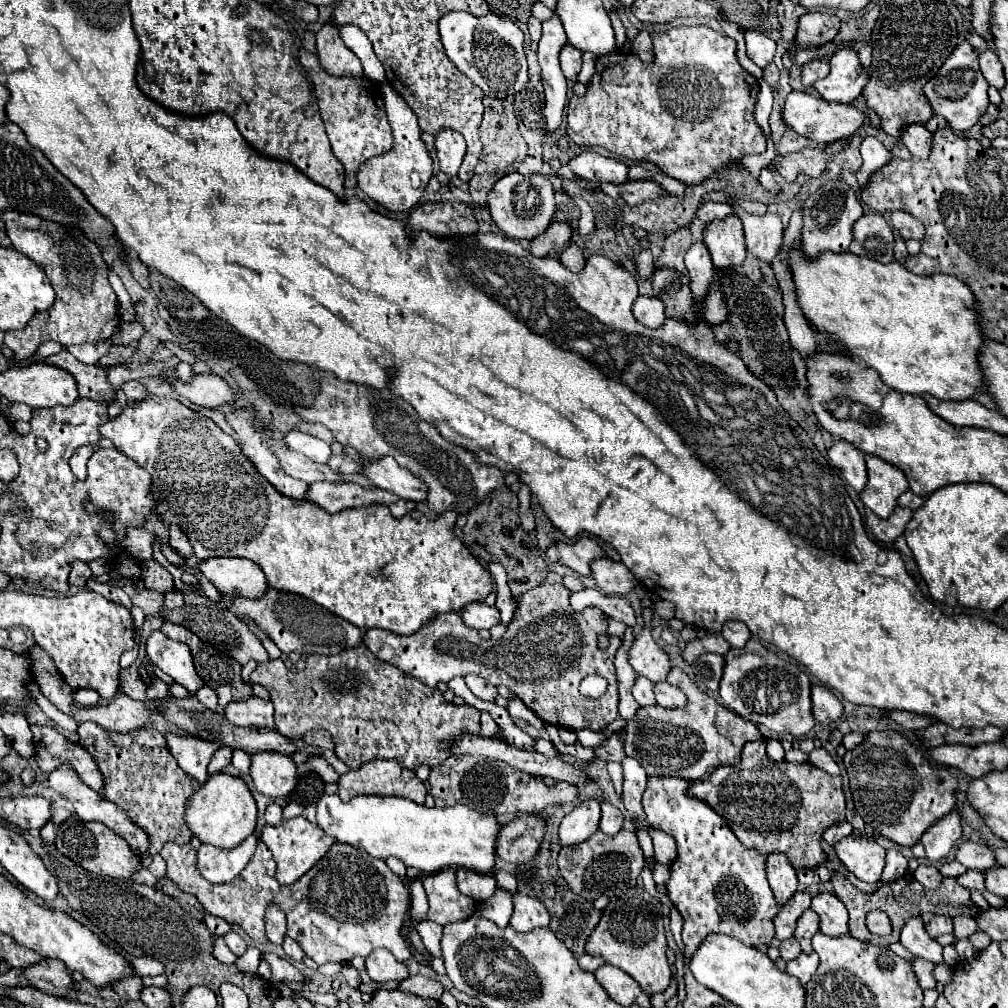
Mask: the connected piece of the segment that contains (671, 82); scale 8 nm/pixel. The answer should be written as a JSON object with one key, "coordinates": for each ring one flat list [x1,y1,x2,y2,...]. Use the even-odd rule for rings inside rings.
{"coordinates":[[679,26,667,32,653,32,651,40,655,60,649,64,641,62,633,52,615,52,601,58,605,66,595,68,587,92,573,96,567,104,567,136,581,148,597,146,621,160,651,162,687,186,699,186,707,178,721,176,725,170,741,164,741,158,747,154,763,154,767,140,753,118,759,84,739,64,735,40,707,26]]}

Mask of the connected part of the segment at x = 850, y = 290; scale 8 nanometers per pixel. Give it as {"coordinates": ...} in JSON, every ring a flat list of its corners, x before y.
{"coordinates":[[801,242,789,248,789,266,795,298,807,322,817,332,841,342,851,358,863,360,867,366,875,368,889,388,915,396,931,394,939,400,967,400,977,390,983,390,977,364,983,334,977,326,973,292,959,278,947,274,917,276,899,262,881,264,851,252,821,252,817,260,809,260,805,252,801,252]]}

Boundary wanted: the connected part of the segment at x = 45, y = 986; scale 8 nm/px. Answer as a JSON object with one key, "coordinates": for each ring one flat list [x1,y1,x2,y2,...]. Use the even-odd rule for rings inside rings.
{"coordinates":[[43,958,33,968,25,968,23,972,25,972,25,978,29,980,29,986,33,986,41,992,47,992,47,994,67,996,73,988,71,974,67,972,65,964,61,964,61,960]]}

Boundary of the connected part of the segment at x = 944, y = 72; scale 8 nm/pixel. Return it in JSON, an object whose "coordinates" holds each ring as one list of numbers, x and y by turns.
{"coordinates":[[961,42,953,54,945,60,945,64,939,68,939,72,935,74,935,78,931,78,923,90,925,96,933,108,935,116,941,116,947,120,947,126,955,132,955,134,965,134,967,130,971,130,979,118,985,114,987,106,989,106,989,98,987,98,987,80,983,78,979,64,977,64,977,54,973,52,973,48,967,42]]}

